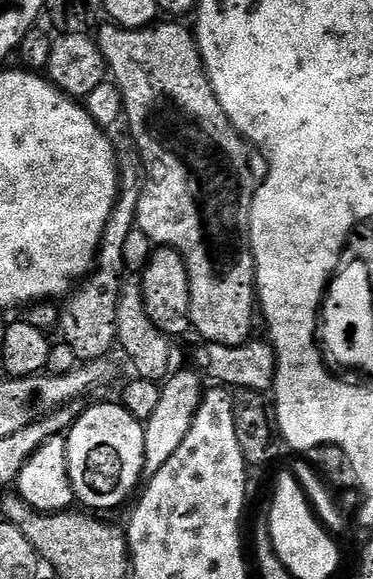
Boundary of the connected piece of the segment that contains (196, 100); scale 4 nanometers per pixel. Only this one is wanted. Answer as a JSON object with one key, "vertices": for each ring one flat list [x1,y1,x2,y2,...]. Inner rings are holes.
{"vertices":[[106,21,97,28,96,38,98,48,104,57,112,82,118,87,123,101,124,123,130,126,130,135,134,143,139,147,140,163,146,166,146,183,140,187,140,201,138,202,137,230,141,231,151,244,160,247,171,247,184,257,188,265,188,281,190,282,190,296,192,297,192,317,190,326,198,331,199,340,206,343,219,343,225,347,239,347,251,342,250,330,254,327,254,311,256,315,256,272,254,269,254,250,250,247,250,206,254,200,256,190,256,178,250,168,251,148,248,146,242,134,232,125,230,118,224,113,216,93,212,89,210,79,206,76,206,67,202,64,202,54,198,48,198,41,194,38,193,30,186,27,182,21,155,21,148,27,120,27,113,21]]}

